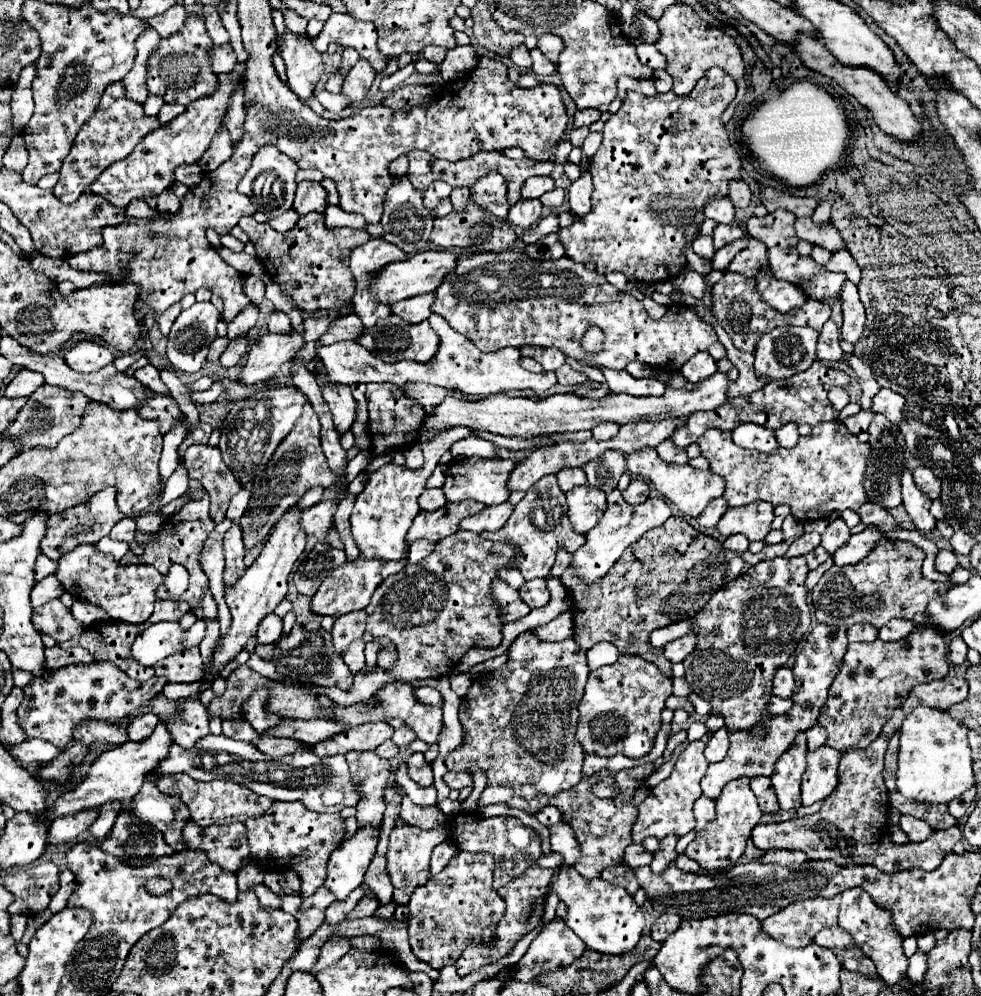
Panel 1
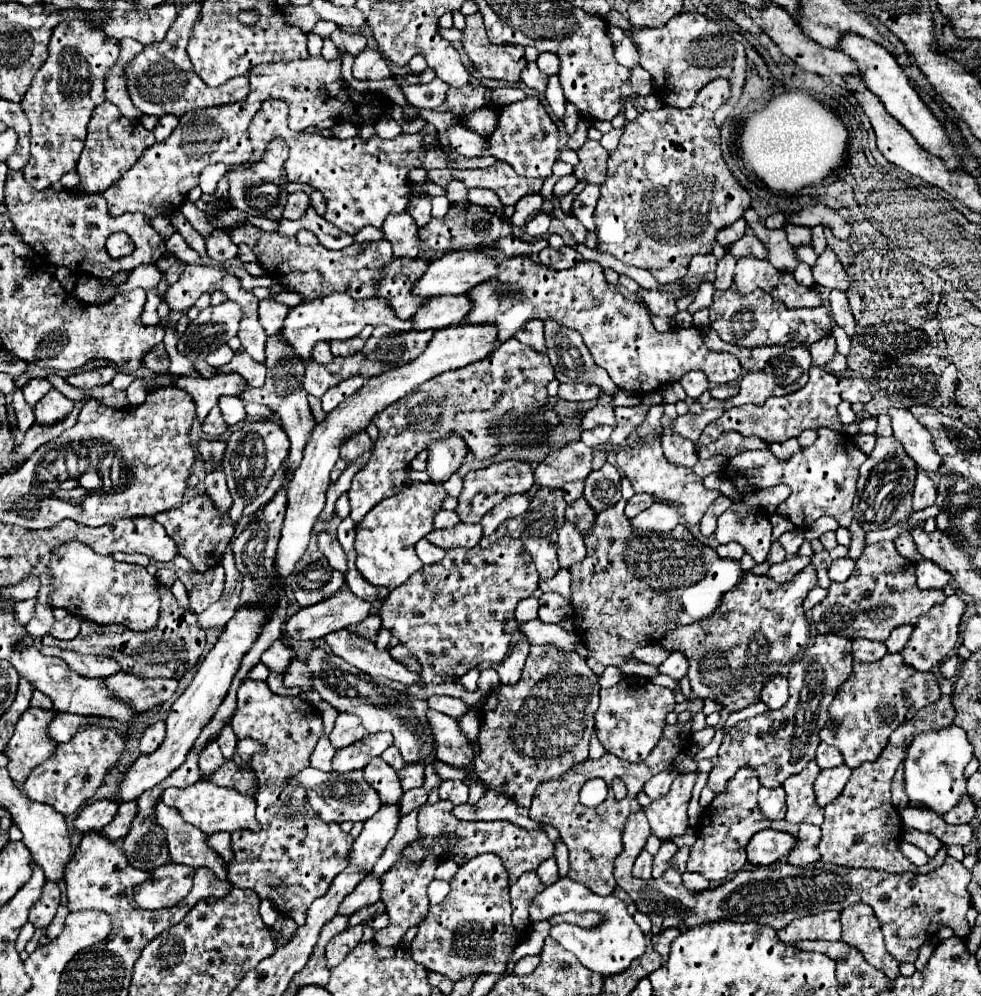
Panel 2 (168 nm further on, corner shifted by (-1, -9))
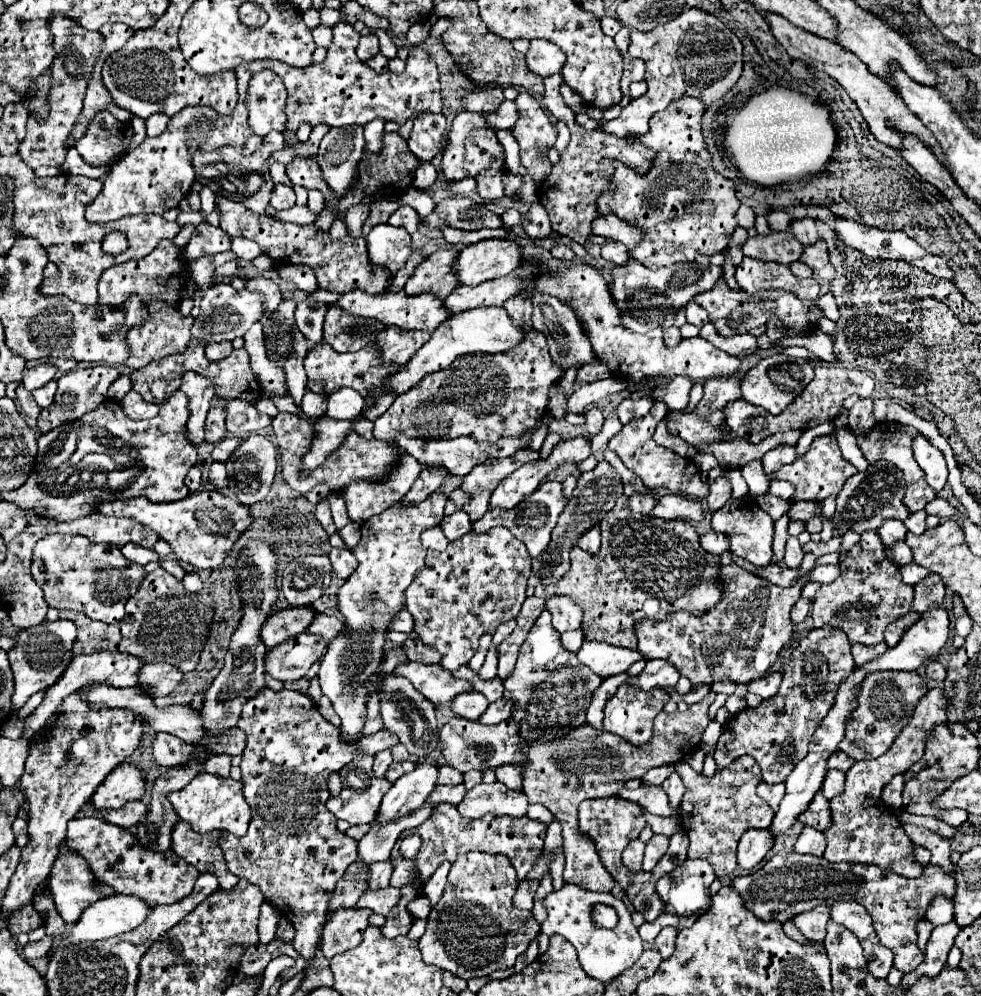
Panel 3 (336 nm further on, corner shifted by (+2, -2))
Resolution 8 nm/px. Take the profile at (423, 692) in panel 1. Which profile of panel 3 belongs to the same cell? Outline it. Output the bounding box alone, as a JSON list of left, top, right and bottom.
[451,692,489,720]

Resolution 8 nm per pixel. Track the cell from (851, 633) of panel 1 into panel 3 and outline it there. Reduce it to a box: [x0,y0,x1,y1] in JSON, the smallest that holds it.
[853,642,887,666]

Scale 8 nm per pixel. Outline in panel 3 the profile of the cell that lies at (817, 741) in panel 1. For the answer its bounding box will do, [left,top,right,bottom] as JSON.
[827,750,853,772]

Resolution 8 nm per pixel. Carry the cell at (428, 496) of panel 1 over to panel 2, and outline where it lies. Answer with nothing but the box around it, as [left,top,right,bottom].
[434,511,460,529]

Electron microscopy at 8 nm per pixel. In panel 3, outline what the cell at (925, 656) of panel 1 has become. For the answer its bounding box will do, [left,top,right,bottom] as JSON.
[839,670,927,760]

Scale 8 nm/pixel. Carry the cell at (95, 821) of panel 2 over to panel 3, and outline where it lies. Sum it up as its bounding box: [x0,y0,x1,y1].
[91,764,145,812]

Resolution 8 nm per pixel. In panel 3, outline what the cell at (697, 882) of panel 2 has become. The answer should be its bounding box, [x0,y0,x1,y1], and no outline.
[657,860,715,916]

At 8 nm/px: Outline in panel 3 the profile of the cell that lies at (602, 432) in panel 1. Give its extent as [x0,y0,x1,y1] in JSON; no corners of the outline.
[585,408,603,434]

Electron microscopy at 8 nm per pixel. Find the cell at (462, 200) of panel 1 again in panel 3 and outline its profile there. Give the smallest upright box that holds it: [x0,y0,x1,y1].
[441,112,503,202]

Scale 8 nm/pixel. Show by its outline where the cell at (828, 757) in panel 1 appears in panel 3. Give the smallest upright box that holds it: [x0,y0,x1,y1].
[823,770,845,800]

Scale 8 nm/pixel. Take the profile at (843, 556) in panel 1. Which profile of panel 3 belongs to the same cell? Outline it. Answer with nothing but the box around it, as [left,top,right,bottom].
[811,564,839,584]

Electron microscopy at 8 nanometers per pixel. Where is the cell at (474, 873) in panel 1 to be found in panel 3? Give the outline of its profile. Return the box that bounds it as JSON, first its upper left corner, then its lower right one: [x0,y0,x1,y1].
[419,852,539,980]

